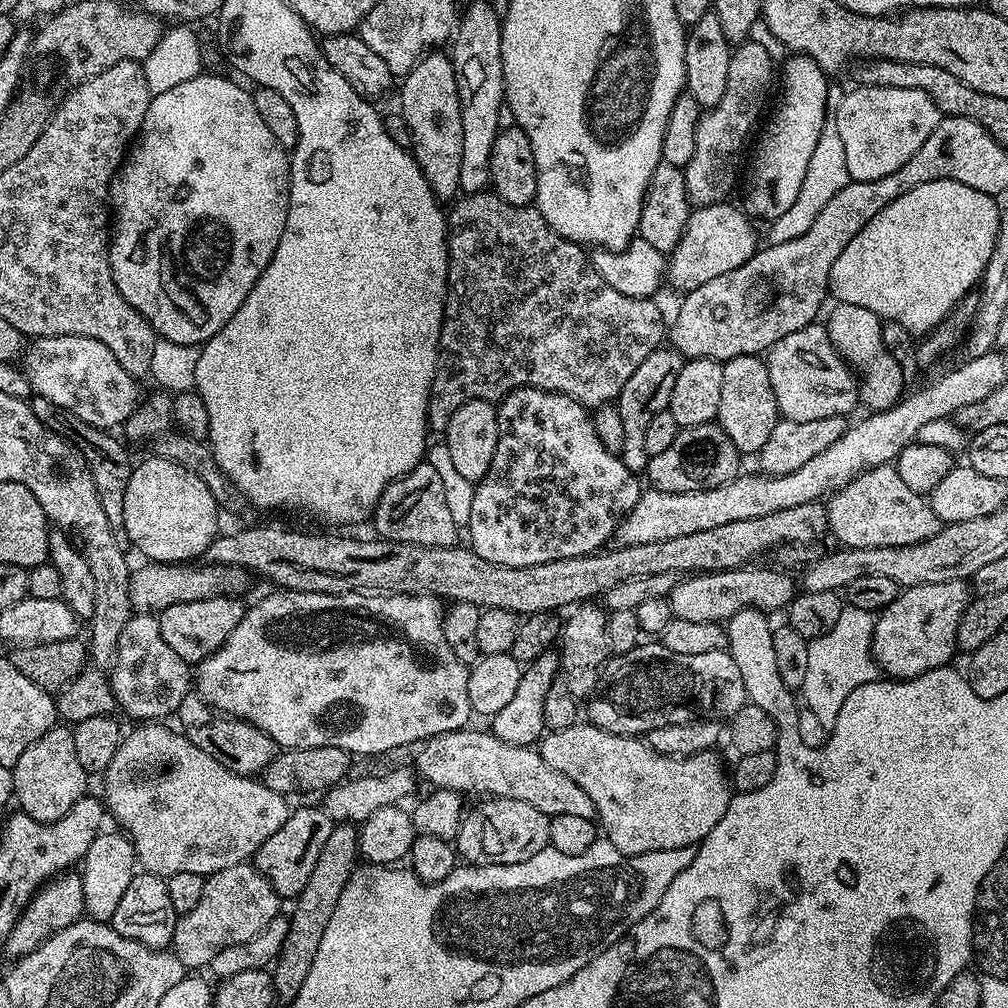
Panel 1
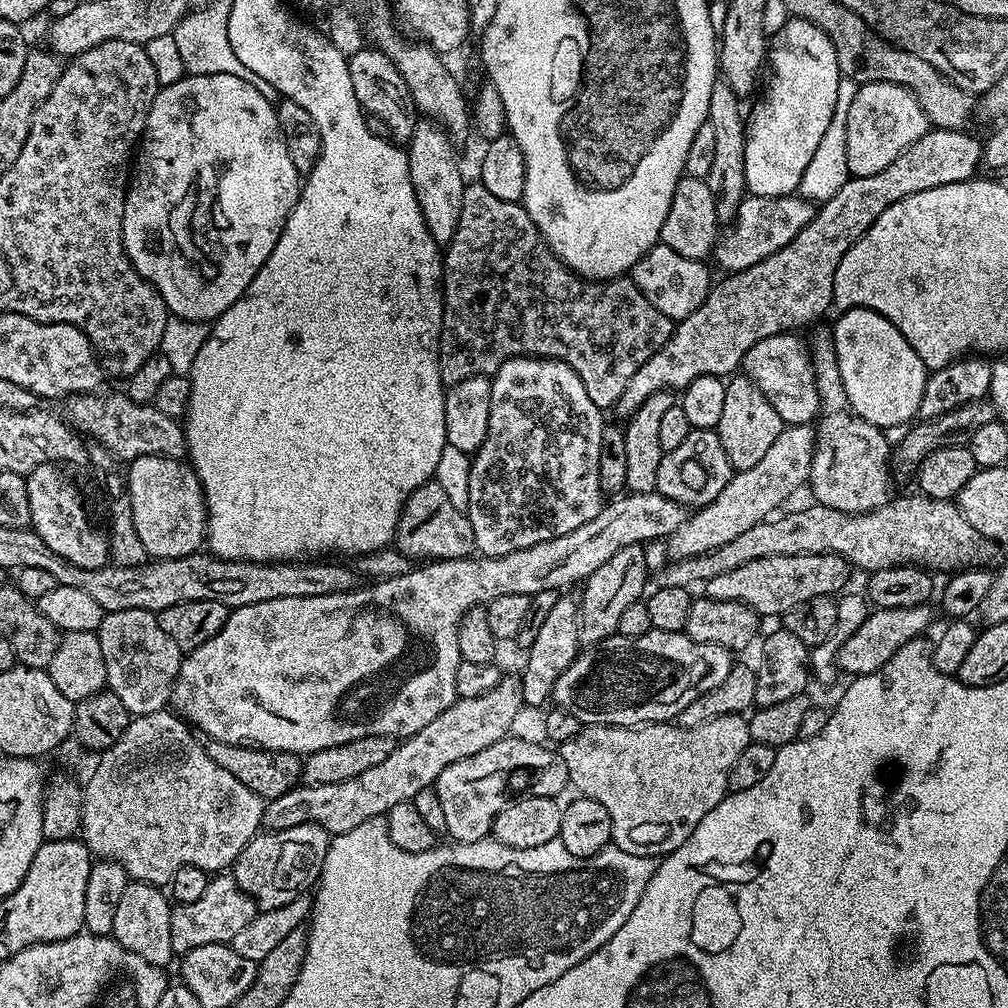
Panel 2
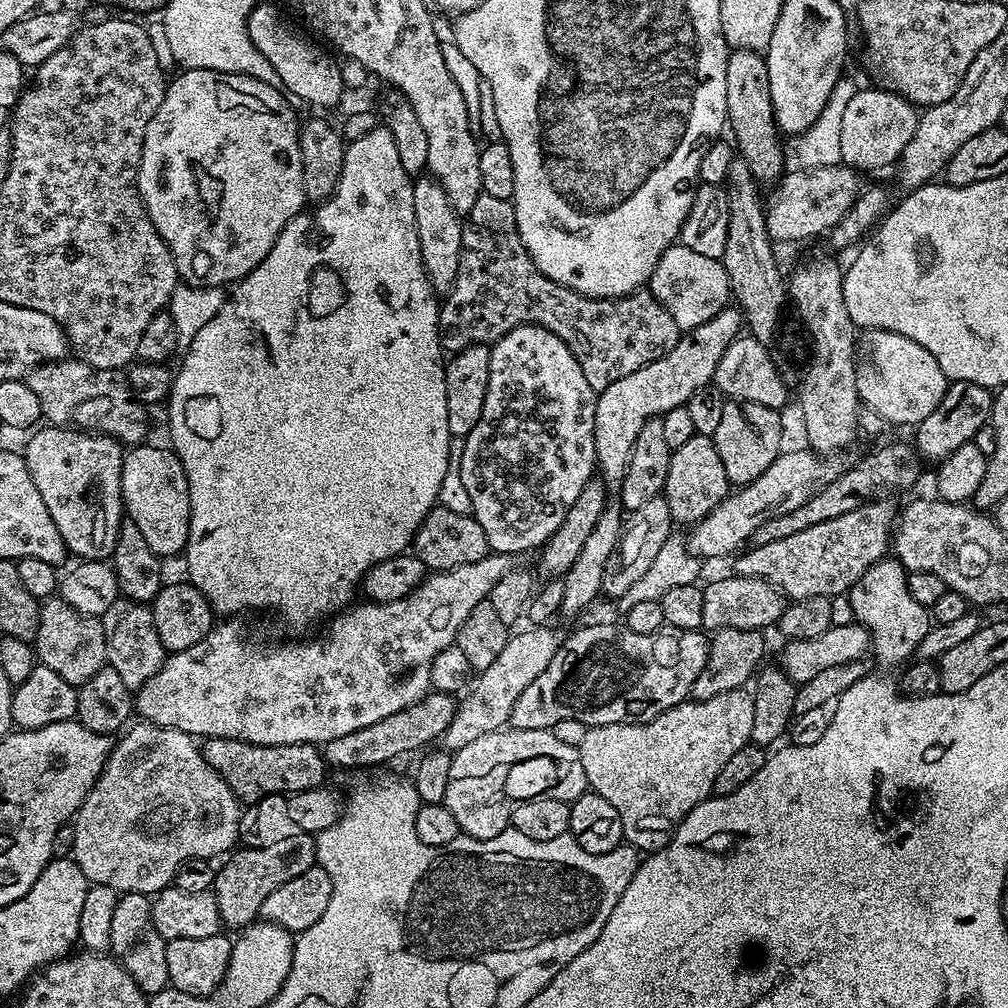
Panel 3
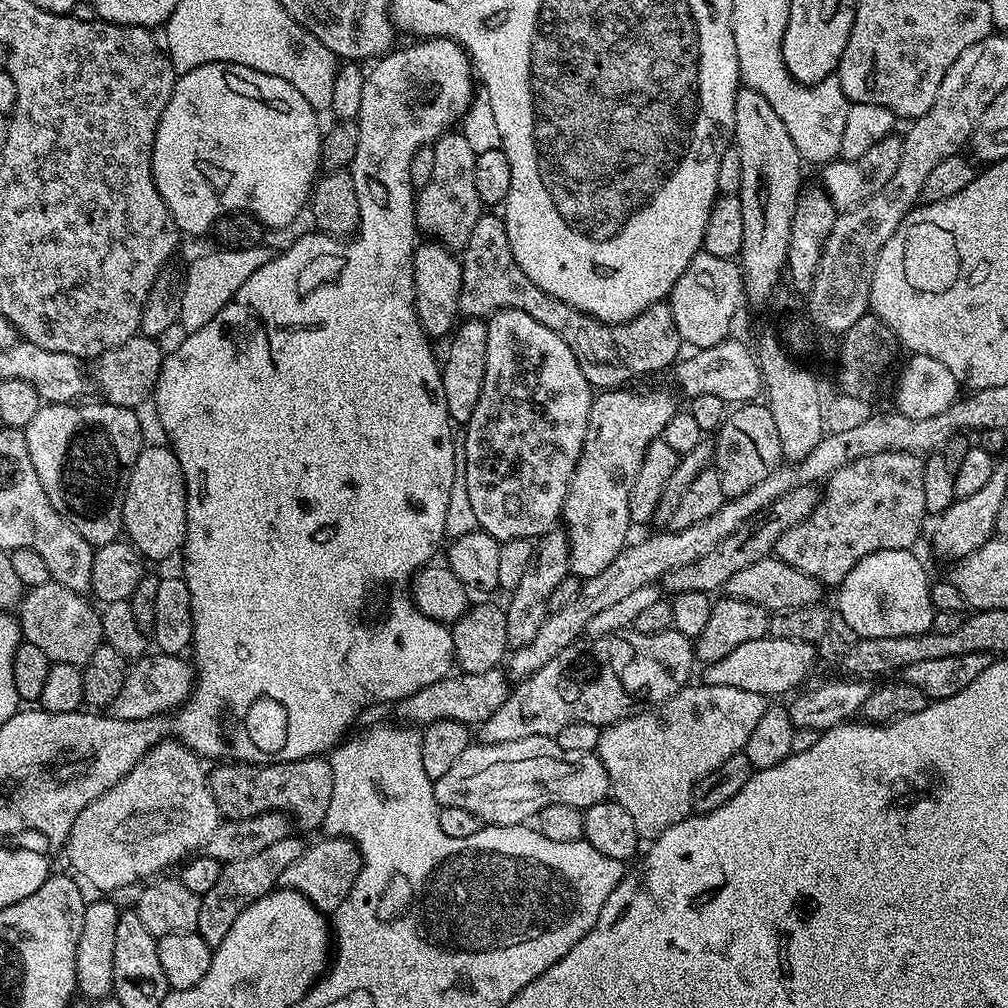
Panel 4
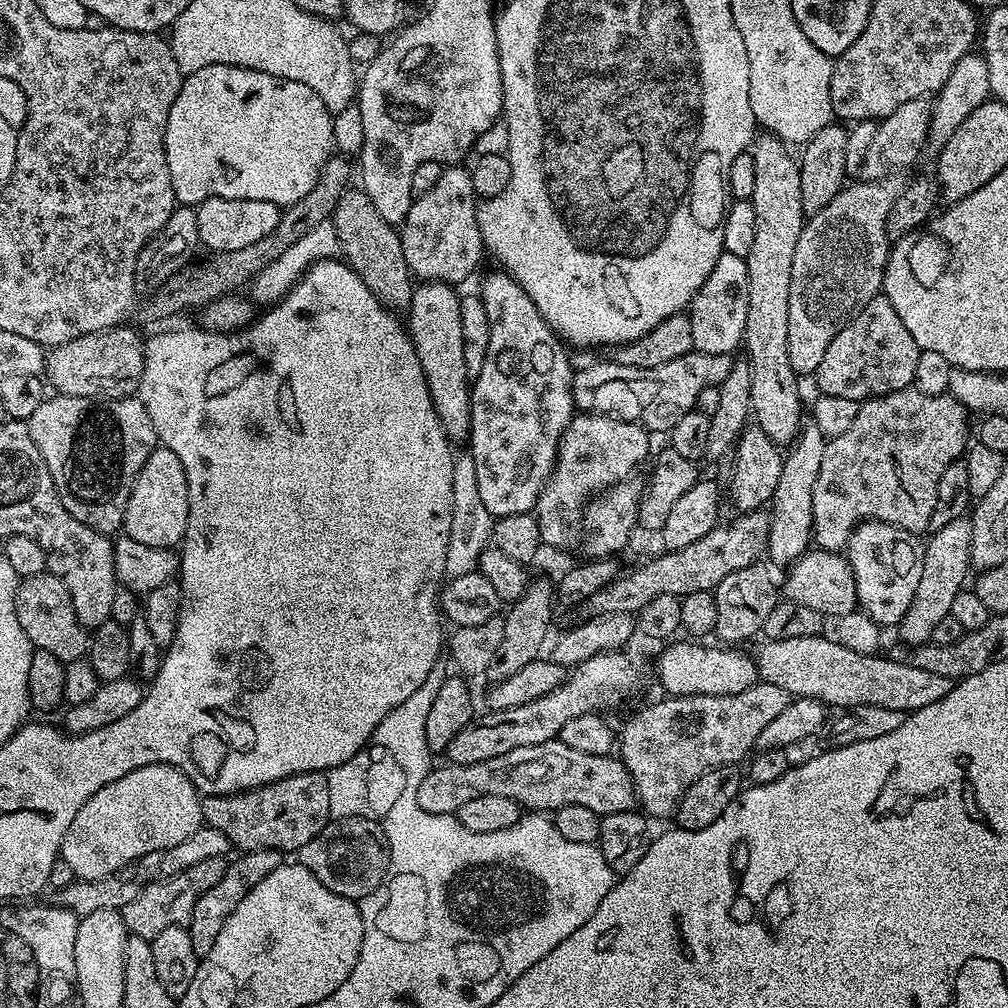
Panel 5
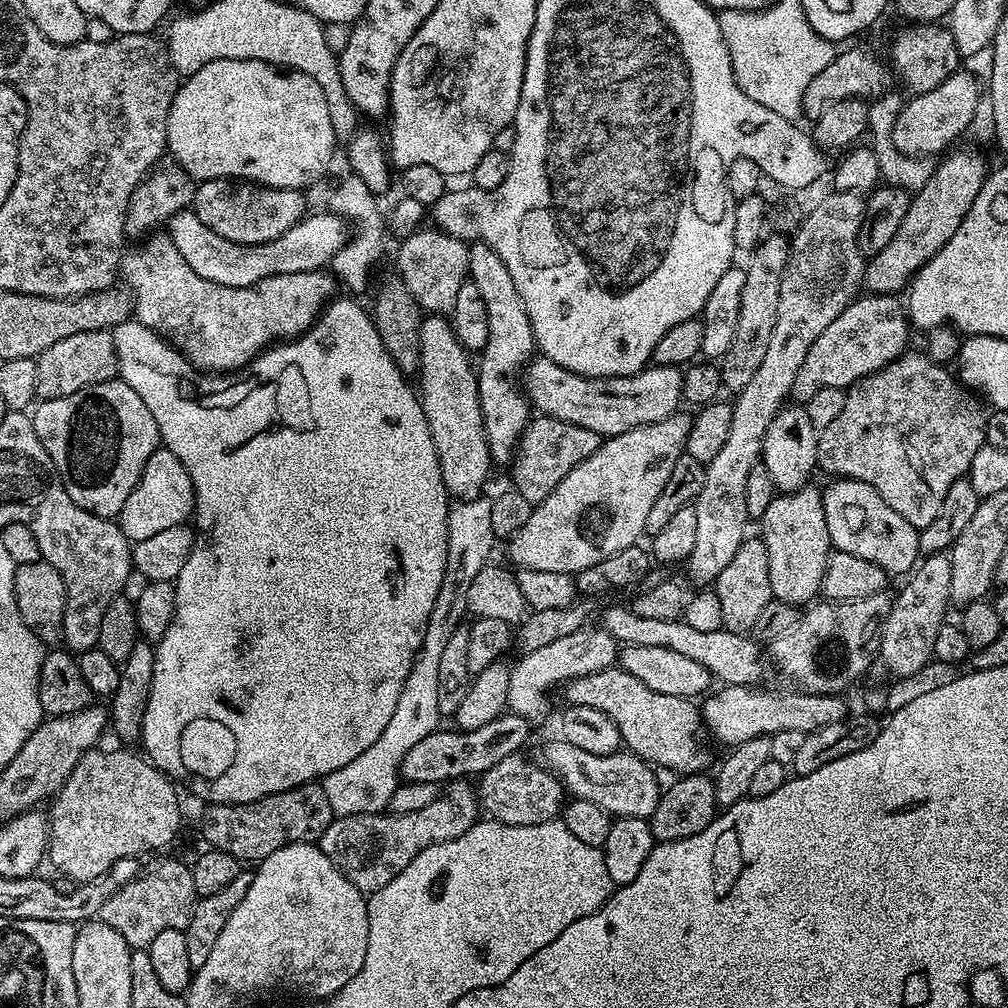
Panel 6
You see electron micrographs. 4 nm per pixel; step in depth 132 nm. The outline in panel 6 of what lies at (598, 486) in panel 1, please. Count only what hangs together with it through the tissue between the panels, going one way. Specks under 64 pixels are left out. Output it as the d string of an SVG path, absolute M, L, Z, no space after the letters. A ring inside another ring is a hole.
M476 242L469 247L468 275L470 283L478 286L478 294L482 294L482 303L486 306L486 318L490 318L490 334L486 338L484 351L478 356L476 377L486 442L490 446L493 465L508 466L530 419L530 405L520 379L528 361L537 351L536 339L526 306L522 302L522 294L518 294L518 286L514 286L514 278L510 278L506 262L498 258L489 244Z

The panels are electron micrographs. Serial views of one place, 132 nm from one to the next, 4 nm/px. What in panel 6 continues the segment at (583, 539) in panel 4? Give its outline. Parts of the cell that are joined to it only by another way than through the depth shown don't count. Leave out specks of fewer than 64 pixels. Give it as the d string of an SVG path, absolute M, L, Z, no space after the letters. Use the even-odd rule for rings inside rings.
M537 415L529 419L520 436L520 443L516 446L516 454L510 465L511 487L533 506L541 504L550 494L550 490L554 490L554 486L558 486L558 482L562 482L562 478L566 478L570 470L574 470L574 466L578 466L578 462L590 458L590 454L598 450L601 442L601 436L594 434L594 430L582 430L582 426L558 422L558 418Z

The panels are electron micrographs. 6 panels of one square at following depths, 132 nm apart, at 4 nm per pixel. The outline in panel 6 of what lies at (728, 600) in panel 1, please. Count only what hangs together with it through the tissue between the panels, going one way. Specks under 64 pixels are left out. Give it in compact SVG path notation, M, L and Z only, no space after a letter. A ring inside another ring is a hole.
M905 351L904 355L899 356L894 362L890 362L882 370L862 378L857 384L847 389L848 397L842 414L838 414L838 418L834 418L834 422L830 422L830 426L819 429L816 438L816 445L818 446L816 462L819 471L821 473L823 471L829 472L832 478L861 480L870 486L874 486L874 490L878 490L878 494L882 494L882 498L891 508L898 510L898 514L902 514L902 518L906 518L906 522L910 522L910 526L914 526L919 530L930 526L930 522L934 522L934 518L938 518L938 510L942 510L942 502L946 499L946 490L950 490L950 486L954 486L954 482L967 477L970 462L974 462L974 454L978 454L978 450L985 445L984 422L986 412L985 409L980 409L981 401L953 373L951 376L947 367L937 364L923 351L912 351Z

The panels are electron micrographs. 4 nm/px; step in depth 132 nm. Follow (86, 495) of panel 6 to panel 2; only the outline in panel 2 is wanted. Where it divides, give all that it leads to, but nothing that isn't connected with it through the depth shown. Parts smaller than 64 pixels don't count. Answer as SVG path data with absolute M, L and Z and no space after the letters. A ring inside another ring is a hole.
M55 463L43 464L28 473L26 494L30 498L30 527L33 532L58 554L79 568L98 570L110 563L108 537L105 529L95 528L88 512L84 509L84 500L80 492L59 472Z

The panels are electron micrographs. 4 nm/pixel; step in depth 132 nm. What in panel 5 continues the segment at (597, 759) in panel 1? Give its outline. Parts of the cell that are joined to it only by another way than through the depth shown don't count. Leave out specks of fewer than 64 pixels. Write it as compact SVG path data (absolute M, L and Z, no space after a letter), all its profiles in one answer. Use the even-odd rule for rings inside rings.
M758 682L742 694L694 694L693 696L668 696L657 704L648 704L636 712L618 732L618 758L626 766L636 787L639 807L649 817L671 817L680 803L682 794L699 776L714 768L739 765L745 759L744 752L756 748L758 734L762 734L770 721L786 710L790 699L786 690L779 686Z

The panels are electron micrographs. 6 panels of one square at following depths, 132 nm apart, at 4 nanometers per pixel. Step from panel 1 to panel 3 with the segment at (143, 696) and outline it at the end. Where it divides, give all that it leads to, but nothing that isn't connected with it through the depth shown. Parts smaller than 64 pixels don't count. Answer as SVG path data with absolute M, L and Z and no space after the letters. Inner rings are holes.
M117 598L102 619L106 634L107 667L118 670L118 675L128 688L141 688L158 672L166 659L162 638L158 638L158 630L154 626L151 607L139 604L137 600Z

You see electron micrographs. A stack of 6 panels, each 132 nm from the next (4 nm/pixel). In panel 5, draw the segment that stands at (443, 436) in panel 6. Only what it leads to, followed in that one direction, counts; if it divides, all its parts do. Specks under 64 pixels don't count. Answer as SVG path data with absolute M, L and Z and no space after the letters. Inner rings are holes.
M420 282L412 289L412 301L406 309L406 327L412 337L412 345L422 362L422 374L434 402L434 410L442 422L442 430L449 441L467 441L470 434L470 410L472 409L472 385L466 370L466 358L462 351L461 293L451 284Z

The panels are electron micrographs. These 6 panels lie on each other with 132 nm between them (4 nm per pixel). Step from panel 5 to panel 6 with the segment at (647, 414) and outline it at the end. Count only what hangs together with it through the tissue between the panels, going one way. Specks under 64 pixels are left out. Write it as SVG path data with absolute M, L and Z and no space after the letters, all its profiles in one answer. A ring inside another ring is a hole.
M542 354L533 355L522 373L522 387L528 397L528 403L539 415L558 418L558 422L582 426L582 430L594 430L594 434L601 438L617 436L626 430L662 422L666 417L673 415L679 409L676 407L682 404L683 381L684 373L681 369L655 366L649 366L643 372L635 372L632 376L583 376L558 366L558 362Z

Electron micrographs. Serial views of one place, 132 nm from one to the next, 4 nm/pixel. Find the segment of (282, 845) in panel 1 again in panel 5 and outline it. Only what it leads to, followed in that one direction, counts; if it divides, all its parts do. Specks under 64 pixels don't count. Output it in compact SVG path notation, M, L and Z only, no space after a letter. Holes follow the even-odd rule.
M273 848L240 852L237 857L236 861L233 859L229 863L221 880L212 889L199 893L194 902L194 914L186 927L190 934L190 942L194 942L194 954L201 958L210 954L222 926L226 926L226 918L234 914L234 906L238 906L238 902L242 902L242 898L246 898L246 894L250 894L250 890L254 890L254 886L258 886L258 882L262 882L266 874L273 872L282 863L281 852Z

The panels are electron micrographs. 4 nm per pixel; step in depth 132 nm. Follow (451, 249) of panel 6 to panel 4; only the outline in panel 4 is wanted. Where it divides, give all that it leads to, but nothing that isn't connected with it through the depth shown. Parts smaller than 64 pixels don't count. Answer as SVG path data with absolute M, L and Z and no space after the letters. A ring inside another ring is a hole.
M449 130L431 145L434 150L434 171L430 182L426 182L424 188L419 189L415 197L416 202L416 227L425 237L439 242L445 248L453 250L463 249L464 243L470 238L470 230L474 230L474 222L482 215L482 205L478 198L478 190L474 187L474 162L476 161L476 152L470 150L466 143L466 138L459 130Z

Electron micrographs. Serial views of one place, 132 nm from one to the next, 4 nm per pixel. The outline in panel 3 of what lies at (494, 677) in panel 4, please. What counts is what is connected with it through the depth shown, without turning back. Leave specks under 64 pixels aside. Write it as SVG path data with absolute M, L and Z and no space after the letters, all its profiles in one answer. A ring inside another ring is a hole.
M429 691L418 702L406 706L406 710L398 710L398 714L389 714L382 722L373 722L370 726L362 726L354 734L342 734L342 738L334 738L323 745L325 765L336 768L372 768L375 764L388 766L395 756L404 756L407 752L419 753L431 740L439 741L450 726L456 713L457 701L447 692Z

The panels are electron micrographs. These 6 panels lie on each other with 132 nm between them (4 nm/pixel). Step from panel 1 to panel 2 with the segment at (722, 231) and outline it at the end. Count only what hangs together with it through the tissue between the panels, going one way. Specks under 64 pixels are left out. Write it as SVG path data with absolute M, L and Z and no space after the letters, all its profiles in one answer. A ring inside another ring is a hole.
M799 194L778 198L746 195L738 206L736 219L723 229L722 235L716 241L714 260L728 274L746 270L762 262L762 258L770 258L770 254L782 250L782 246L790 243L811 222L813 215L813 201L806 200Z

